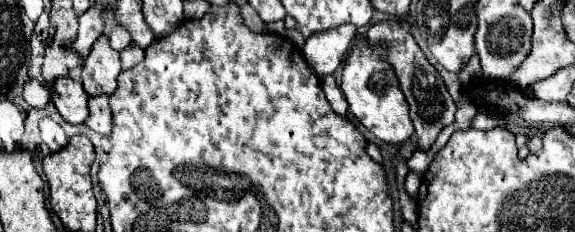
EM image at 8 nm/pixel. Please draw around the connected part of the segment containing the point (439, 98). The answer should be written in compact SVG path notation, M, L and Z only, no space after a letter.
M395 19L381 21L373 27L369 27L367 39L371 41L371 45L387 45L385 47L387 49L385 61L391 63L391 67L395 69L395 75L399 79L399 87L401 87L401 91L403 91L403 95L411 107L411 121L415 127L417 143L423 151L431 149L439 131L455 121L455 111L457 111L441 75L423 55L423 51L415 43L413 35L409 33L409 25L405 21L395 21Z

